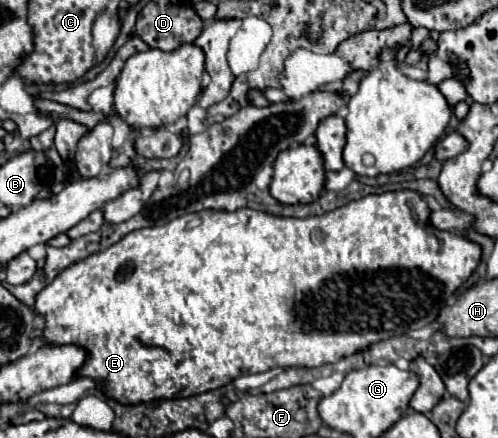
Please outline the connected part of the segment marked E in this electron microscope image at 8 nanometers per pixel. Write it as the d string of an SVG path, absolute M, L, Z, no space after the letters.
M397 190L383 194L369 194L359 200L353 200L333 212L323 216L309 218L285 218L273 216L261 210L239 208L233 212L225 210L201 210L187 216L179 216L163 226L141 228L127 234L119 244L91 254L87 260L65 268L49 286L45 286L35 302L35 308L41 316L47 318L47 326L41 336L47 344L77 344L87 350L87 360L79 370L79 376L95 378L103 384L107 396L119 400L121 404L139 404L161 398L187 398L193 394L217 390L231 384L243 374L267 372L267 368L315 368L329 362L339 362L345 356L351 356L359 350L367 350L371 344L403 336L409 330L419 330L437 320L439 310L445 306L445 300L453 296L459 286L471 278L473 270L481 262L481 246L467 240L461 234L451 234L437 230L429 222L431 208L425 202L425 196L415 190Z

